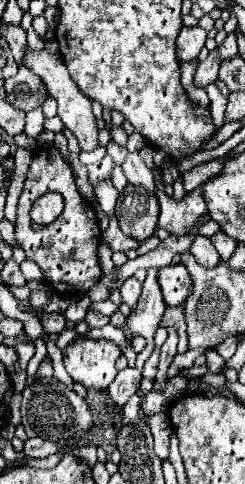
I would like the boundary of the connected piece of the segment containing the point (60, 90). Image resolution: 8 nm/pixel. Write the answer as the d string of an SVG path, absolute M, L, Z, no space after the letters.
M28 48L26 50L26 66L42 78L42 82L46 84L50 96L56 98L56 102L58 102L58 116L64 122L64 126L76 136L76 140L80 144L80 150L94 150L94 148L98 148L98 128L96 128L96 118L92 114L92 100L86 98L78 90L78 86L74 86L74 80L70 78L62 58L58 54L48 54L46 50L34 52L34 50Z

